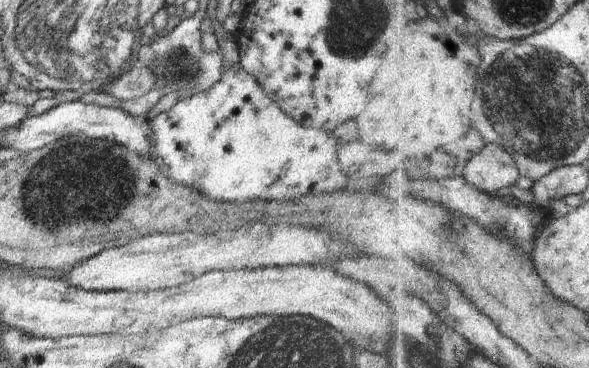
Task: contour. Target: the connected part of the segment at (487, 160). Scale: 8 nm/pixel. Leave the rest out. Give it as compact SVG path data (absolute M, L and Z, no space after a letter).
M490 143L466 166L465 180L480 191L494 194L517 185L520 170L513 153Z

